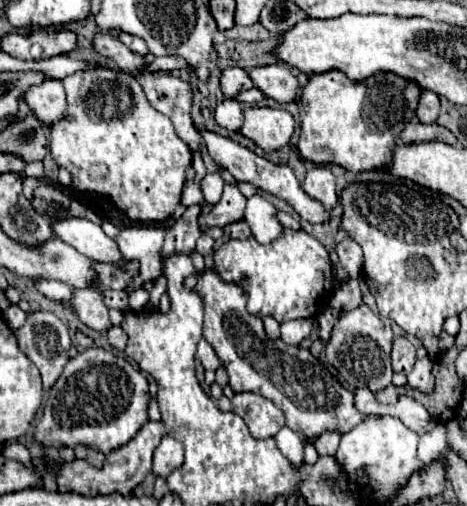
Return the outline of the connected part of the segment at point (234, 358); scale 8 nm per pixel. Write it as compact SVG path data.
M208 269L208 271L200 271L198 273L198 281L196 281L194 293L198 293L202 297L202 303L204 303L204 333L202 333L202 337L214 347L218 359L226 367L228 379L230 379L230 387L232 387L234 393L252 391L252 393L258 393L258 395L270 399L284 413L286 425L294 433L298 433L302 441L316 439L324 431L348 433L350 429L354 429L358 423L362 423L366 419L366 415L360 413L352 405L354 395L348 389L344 389L338 383L338 379L334 379L330 375L330 371L326 371L324 365L310 351L286 345L282 339L272 341L272 339L266 337L262 319L256 317L256 315L250 315L248 309L246 309L246 293L244 293L244 289L240 285L228 283L214 269Z

